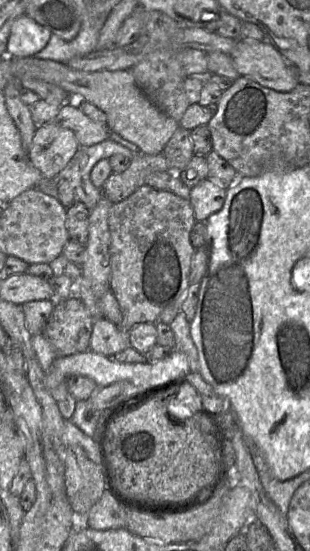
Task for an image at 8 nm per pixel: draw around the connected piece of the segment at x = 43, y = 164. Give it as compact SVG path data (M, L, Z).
M46 123L35 131L29 158L47 180L65 169L79 147L72 130Z

